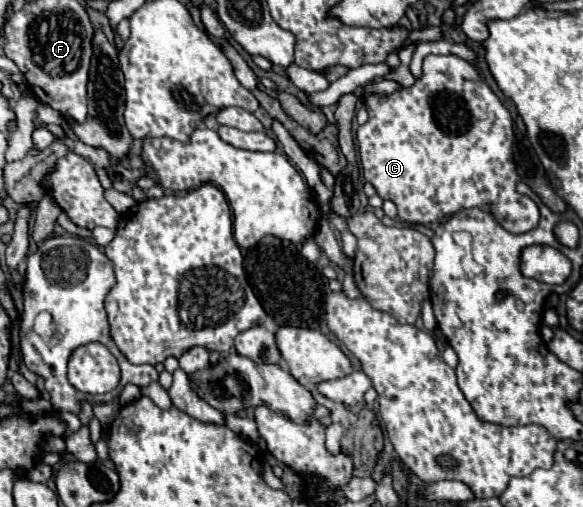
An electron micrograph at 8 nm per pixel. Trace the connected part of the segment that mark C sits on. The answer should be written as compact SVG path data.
M430 54L422 62L422 76L410 88L400 88L384 96L372 92L364 98L364 106L368 110L368 122L356 132L364 178L376 188L378 196L398 206L400 220L434 224L464 208L490 204L496 220L508 232L522 234L538 226L538 206L516 192L518 174L512 160L512 118L468 60L454 54Z

